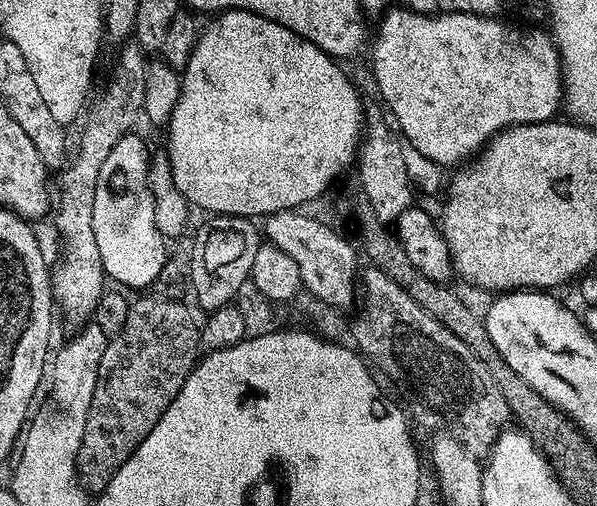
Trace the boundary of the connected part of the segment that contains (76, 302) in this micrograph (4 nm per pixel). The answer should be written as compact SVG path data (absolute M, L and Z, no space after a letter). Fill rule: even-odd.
M129 42L120 49L121 57L101 92L97 101L92 101L84 117L85 129L77 144L77 153L72 153L71 163L60 173L61 193L55 196L55 216L57 212L57 232L61 235L61 265L51 272L53 299L56 311L69 324L84 326L93 318L95 306L107 288L105 268L101 265L99 248L95 246L95 232L91 226L91 214L95 210L95 186L99 186L99 170L107 162L111 150L134 131L137 119L142 119L144 106L144 82L146 59L136 43Z

